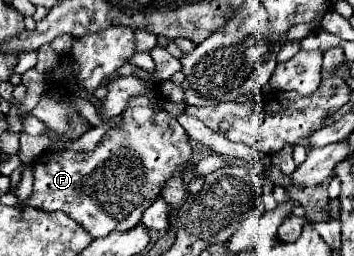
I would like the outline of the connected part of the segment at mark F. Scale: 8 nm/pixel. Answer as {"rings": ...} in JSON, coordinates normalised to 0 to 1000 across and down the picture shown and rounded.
{"rings":[[[415,316],[415,332],[421,355],[393,379],[370,379],[359,426],[347,426],[342,441],[342,473],[285,535],[263,590],[206,590],[178,582],[172,566],[144,566],[127,598],[116,598],[93,637],[93,754],[76,777],[76,801],[121,824],[178,824],[201,855],[212,855],[234,895],[246,895],[263,926],[302,926],[319,902],[376,895],[398,863],[404,824],[449,770],[466,707],[489,676],[511,668],[517,637],[540,613],[545,590],[523,504],[500,480],[489,449],[477,449],[455,418],[455,332],[444,316]]]}

